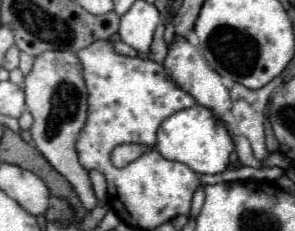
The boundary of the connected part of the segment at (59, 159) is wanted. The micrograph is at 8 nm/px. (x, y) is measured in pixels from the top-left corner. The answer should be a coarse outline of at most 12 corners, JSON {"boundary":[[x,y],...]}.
{"boundary":[[72,51],[40,53],[24,79],[32,143],[94,209],[74,149],[88,115]]}

